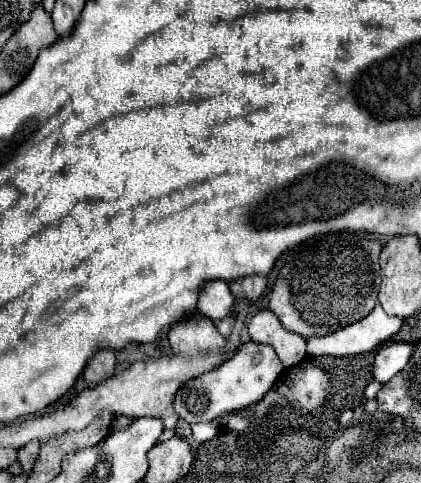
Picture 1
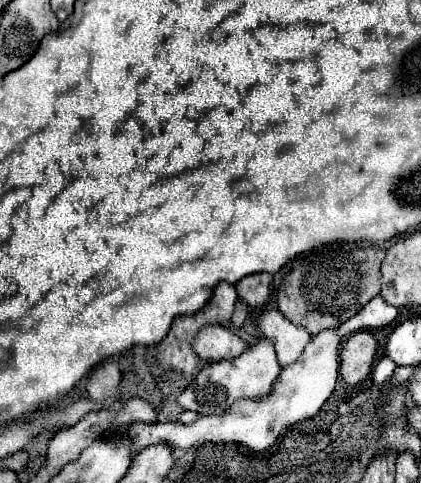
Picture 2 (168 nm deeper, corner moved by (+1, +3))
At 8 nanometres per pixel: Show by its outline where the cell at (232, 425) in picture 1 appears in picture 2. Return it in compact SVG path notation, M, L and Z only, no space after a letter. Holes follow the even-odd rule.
M327 328L319 332L317 336L311 338L307 344L305 352L299 356L297 362L285 366L275 380L271 394L265 398L255 398L255 400L237 400L227 412L219 416L199 416L191 424L181 424L181 422L131 422L127 426L113 424L103 438L111 444L117 444L119 440L131 440L133 452L141 452L143 448L151 444L165 442L171 448L193 448L205 442L239 442L249 446L251 450L263 450L263 434L265 432L281 432L287 426L307 420L319 412L319 408L325 404L325 400L331 396L337 374L339 374L339 346L343 340L339 340L337 328ZM321 392L321 396L319 396ZM321 398L321 402L319 402Z

